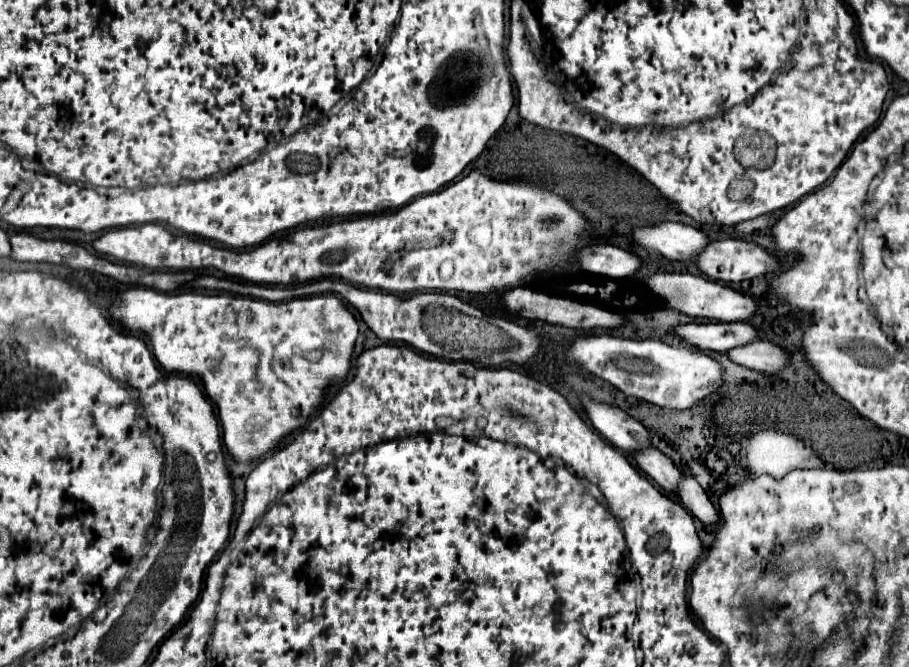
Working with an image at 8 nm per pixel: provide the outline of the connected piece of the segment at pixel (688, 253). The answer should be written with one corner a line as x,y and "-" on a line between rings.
664,222
652,228
636,228
634,240
644,248
658,250
670,260
692,260
712,242
702,230
680,222

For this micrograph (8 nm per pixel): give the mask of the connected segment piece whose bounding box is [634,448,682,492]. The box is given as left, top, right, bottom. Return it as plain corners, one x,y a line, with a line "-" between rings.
646,448
642,452
634,454
638,466
652,478
656,480
658,486
662,486
666,492
676,492
678,484
682,480
682,472
674,466
674,462
664,456
656,448

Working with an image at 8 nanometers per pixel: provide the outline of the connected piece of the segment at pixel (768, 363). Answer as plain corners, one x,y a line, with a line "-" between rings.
750,342
748,346
730,350
728,358
740,366
768,374
782,372
790,364
790,354
772,342

